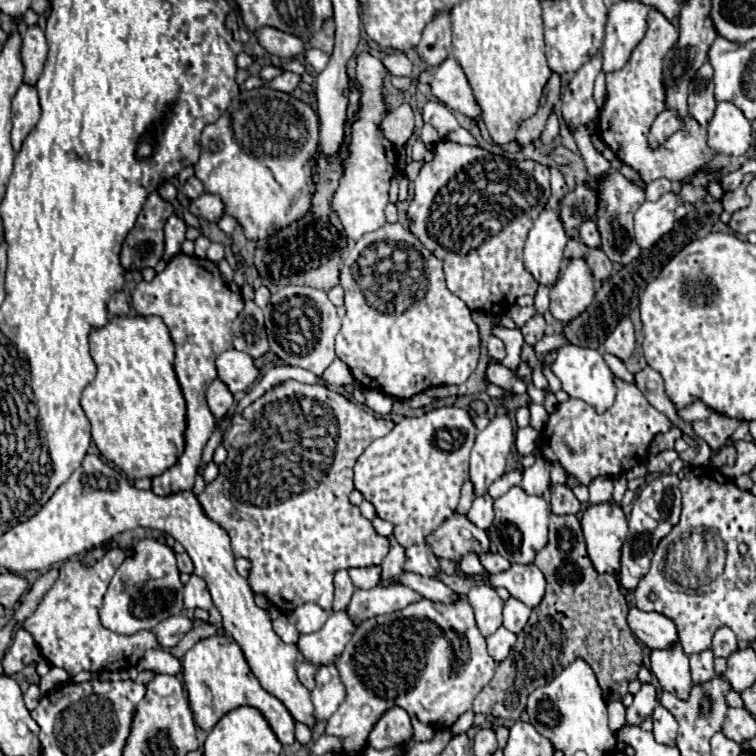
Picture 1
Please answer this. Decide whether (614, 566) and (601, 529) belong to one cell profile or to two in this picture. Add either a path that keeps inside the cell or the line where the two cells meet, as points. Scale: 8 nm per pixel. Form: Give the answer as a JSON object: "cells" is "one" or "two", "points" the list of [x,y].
{"cells":"one","points":[[607,547]]}

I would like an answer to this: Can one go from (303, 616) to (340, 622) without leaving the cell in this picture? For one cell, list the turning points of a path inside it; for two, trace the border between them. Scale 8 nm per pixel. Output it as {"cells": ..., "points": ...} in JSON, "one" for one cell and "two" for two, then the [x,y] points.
{"cells":"two","points":[[301,634],[313,633],[317,630],[320,630],[324,626],[324,623],[331,617],[332,611]]}

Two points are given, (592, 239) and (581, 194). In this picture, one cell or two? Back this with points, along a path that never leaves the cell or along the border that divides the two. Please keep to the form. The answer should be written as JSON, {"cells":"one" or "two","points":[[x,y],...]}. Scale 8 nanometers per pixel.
{"cells":"two","points":[[579,240],[579,228],[582,226],[582,223],[584,223],[584,221],[596,222]]}

